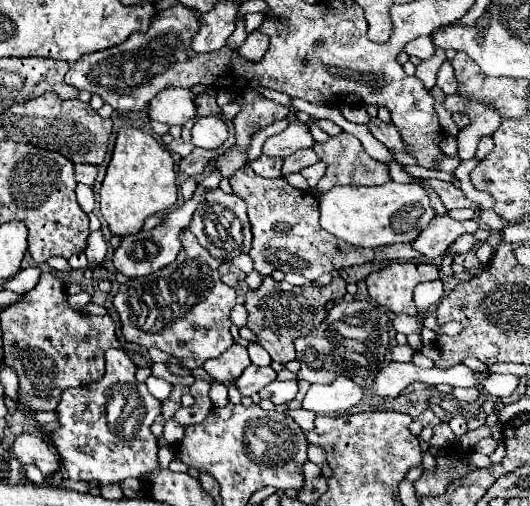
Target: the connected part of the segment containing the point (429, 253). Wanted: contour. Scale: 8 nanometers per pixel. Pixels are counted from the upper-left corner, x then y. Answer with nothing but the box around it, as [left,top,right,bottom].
[412,213,478,259]

